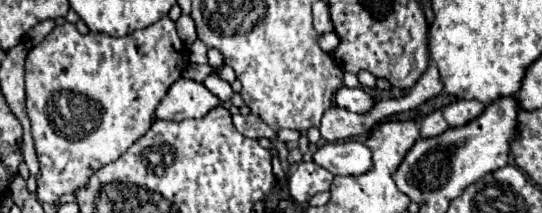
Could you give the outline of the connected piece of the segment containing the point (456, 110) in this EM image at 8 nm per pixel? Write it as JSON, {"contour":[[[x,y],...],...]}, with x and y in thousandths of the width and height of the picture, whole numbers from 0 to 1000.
{"contour":[[[841,469],[841,479],[834,479],[830,498],[823,498],[815,516],[823,573],[834,601],[863,582],[867,563],[882,554],[889,526],[893,526],[893,488],[882,479],[882,469]]]}

